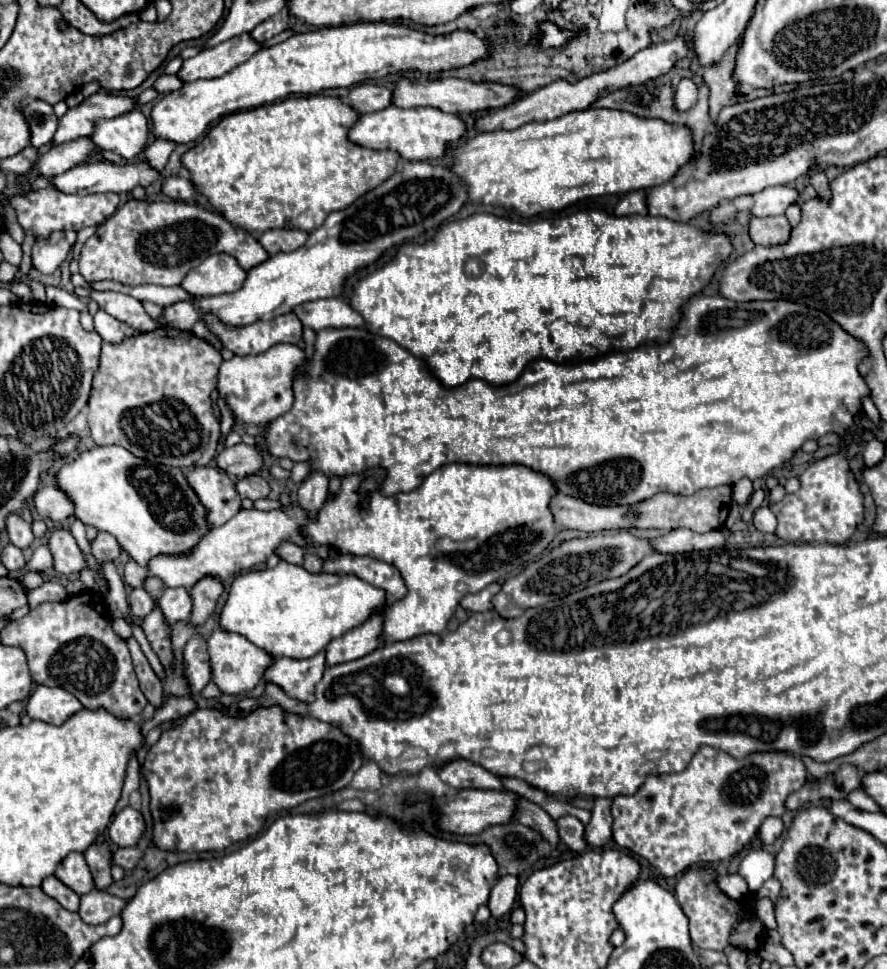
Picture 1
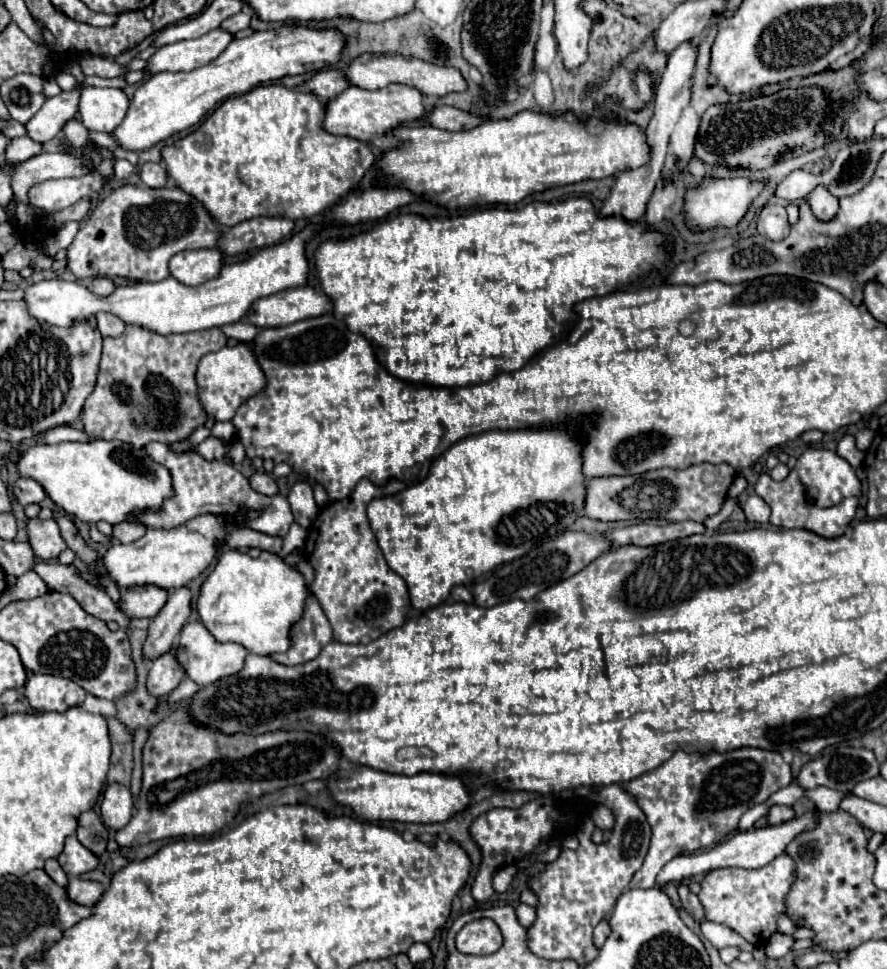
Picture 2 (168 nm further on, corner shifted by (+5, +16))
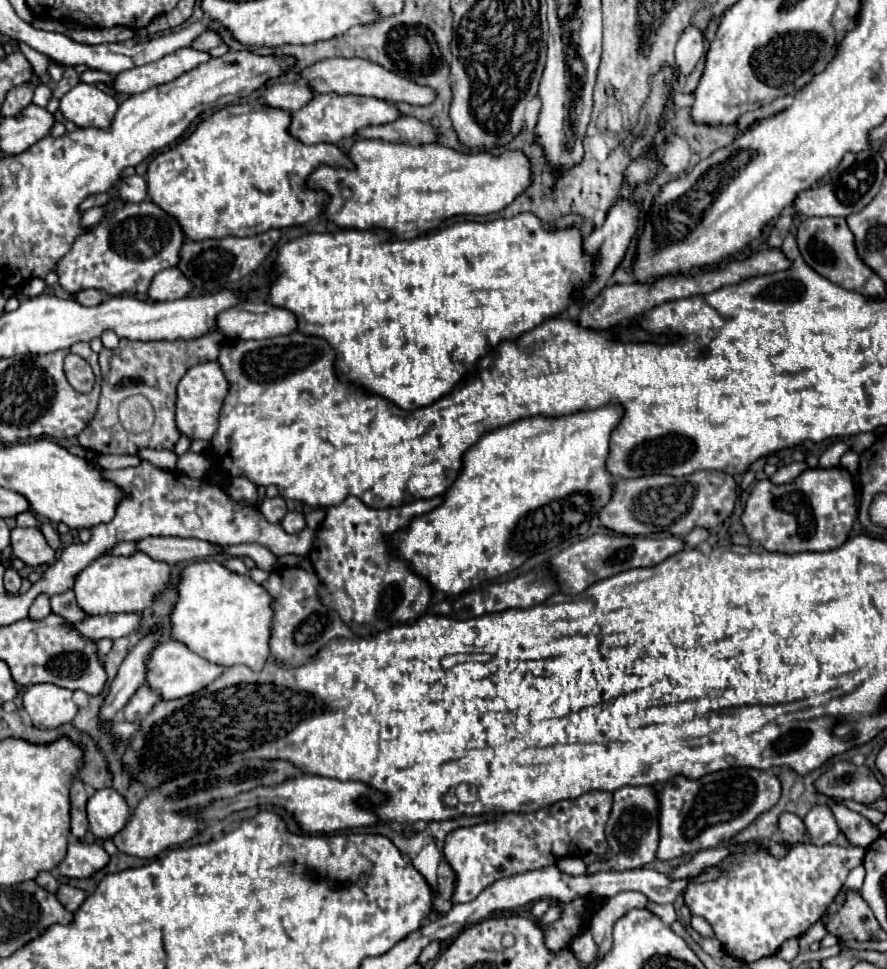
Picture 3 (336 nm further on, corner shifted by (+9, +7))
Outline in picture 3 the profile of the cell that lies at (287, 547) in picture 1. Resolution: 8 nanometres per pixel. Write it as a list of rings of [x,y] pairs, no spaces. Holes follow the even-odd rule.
[[[146,537],[146,541],[138,541],[138,549],[144,551],[154,561],[178,563],[178,561],[196,561],[208,555],[220,555],[222,549],[198,539],[178,539],[178,537]]]

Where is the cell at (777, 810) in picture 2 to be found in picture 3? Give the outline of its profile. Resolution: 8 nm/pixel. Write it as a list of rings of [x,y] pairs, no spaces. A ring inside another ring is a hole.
[[[784,813],[780,817],[780,831],[782,831],[782,841],[788,845],[808,841],[808,831],[804,827],[804,821],[792,813]]]

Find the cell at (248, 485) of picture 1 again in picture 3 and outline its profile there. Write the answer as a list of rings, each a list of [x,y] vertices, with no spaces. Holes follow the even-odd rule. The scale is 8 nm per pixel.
[[[282,497],[264,499],[264,503],[260,505],[260,513],[266,517],[266,521],[280,523],[284,519],[284,515],[288,513],[288,507],[286,507],[286,501]]]

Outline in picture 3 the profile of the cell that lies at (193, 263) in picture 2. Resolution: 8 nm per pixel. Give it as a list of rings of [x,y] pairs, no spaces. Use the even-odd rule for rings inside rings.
[[[170,267],[154,275],[152,285],[148,289],[148,299],[150,301],[174,301],[174,299],[186,297],[190,291],[192,291],[190,281],[186,281],[186,277],[182,277],[182,273],[178,273],[176,267]]]

